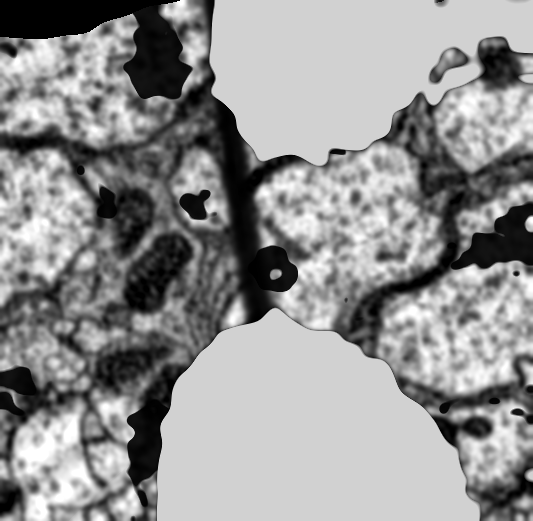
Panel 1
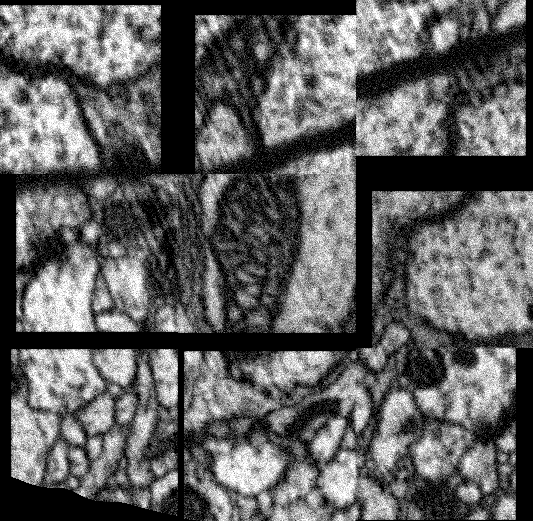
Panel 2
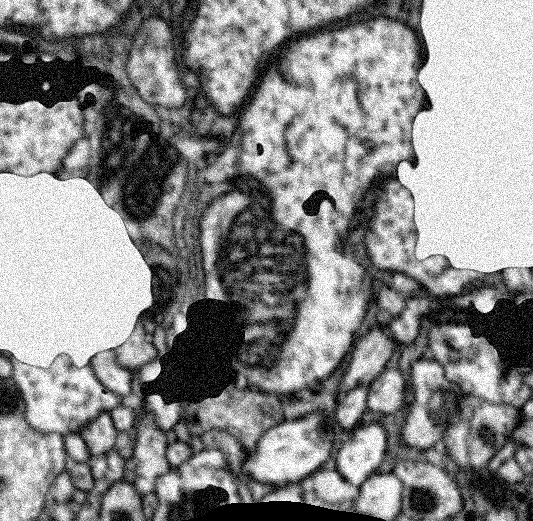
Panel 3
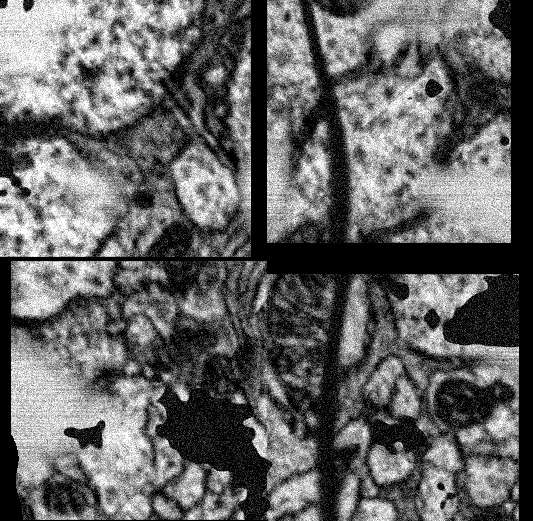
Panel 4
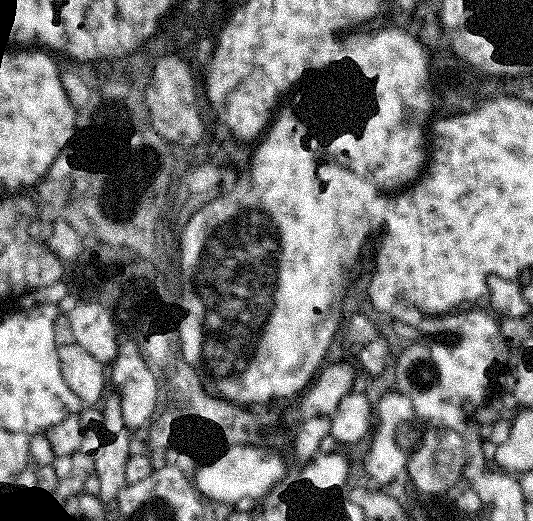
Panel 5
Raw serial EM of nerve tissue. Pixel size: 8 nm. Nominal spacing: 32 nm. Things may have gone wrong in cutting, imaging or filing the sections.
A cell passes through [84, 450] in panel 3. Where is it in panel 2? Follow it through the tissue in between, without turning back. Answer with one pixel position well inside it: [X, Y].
[71, 427]

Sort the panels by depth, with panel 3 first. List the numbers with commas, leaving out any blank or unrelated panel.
3, 5, 1, 2, 4

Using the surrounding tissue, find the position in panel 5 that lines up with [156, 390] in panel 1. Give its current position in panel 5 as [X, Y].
[124, 301]

